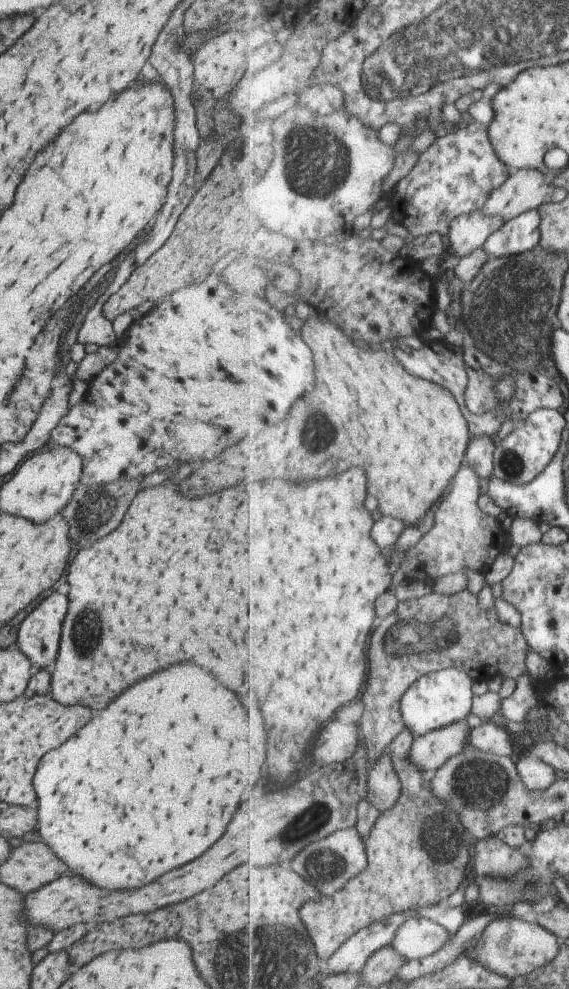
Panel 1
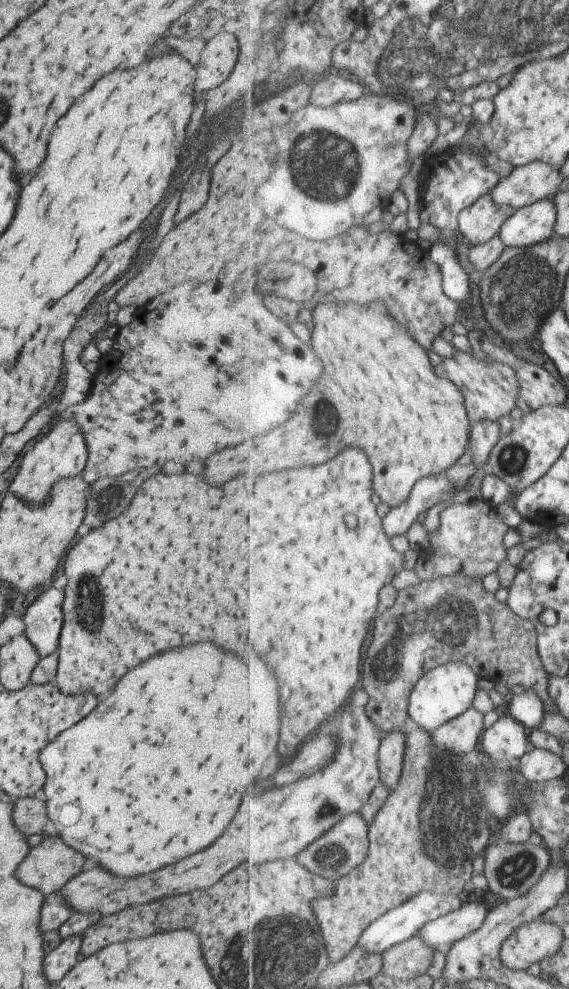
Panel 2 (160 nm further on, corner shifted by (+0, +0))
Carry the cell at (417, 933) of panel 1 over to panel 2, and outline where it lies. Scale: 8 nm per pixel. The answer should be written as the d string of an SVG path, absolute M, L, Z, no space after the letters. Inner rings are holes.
M477 894L470 896L470 899L464 902L457 910L427 923L419 932L433 948L440 950L449 950L458 940L465 938L468 934L478 931L488 918L489 912L487 906L482 901L477 902Z

